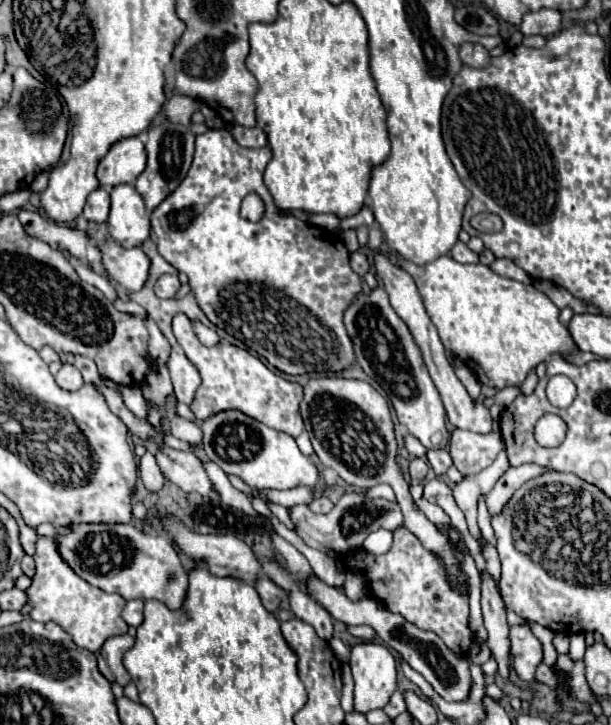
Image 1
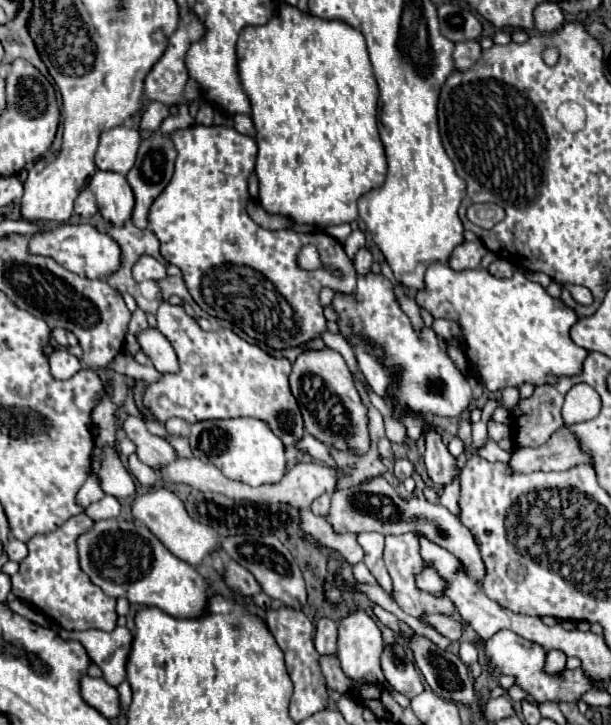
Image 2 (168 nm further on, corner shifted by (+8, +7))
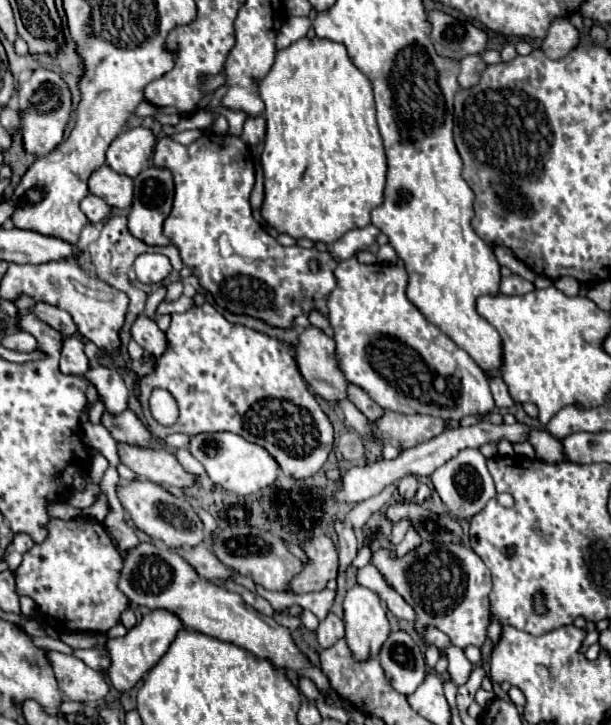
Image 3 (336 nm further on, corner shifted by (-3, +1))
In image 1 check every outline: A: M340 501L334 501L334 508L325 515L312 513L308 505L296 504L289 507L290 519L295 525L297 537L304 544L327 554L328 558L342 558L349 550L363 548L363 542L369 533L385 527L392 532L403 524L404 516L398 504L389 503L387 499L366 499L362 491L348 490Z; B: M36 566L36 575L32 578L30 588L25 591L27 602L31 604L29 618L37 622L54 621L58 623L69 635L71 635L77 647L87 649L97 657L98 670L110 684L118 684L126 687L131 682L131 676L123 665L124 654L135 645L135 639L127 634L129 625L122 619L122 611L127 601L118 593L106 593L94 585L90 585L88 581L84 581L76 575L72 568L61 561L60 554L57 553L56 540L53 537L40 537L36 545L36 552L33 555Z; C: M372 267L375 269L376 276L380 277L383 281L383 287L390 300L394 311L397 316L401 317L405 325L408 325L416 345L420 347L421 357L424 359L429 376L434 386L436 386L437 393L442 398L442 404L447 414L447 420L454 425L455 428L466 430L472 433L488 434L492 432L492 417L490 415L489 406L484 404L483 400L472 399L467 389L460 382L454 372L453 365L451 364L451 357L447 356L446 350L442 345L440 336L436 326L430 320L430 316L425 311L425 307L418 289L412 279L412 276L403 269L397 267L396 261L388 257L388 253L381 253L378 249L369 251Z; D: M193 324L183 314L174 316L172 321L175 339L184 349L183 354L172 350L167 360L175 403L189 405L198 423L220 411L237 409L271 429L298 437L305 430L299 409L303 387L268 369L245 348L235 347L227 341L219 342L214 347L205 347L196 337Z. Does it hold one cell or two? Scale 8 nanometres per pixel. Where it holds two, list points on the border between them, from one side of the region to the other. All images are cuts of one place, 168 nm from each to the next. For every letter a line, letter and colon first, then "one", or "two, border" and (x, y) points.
A: one
B: two, border (126, 634), (110, 636), (103, 643), (97, 654)
C: one
D: two, border (184, 353), (199, 373), (201, 379), (195, 392), (195, 397), (189, 406)

